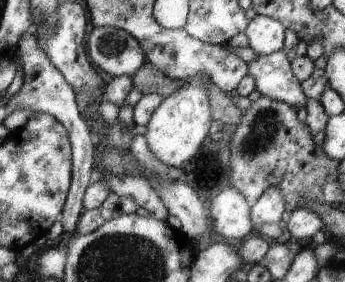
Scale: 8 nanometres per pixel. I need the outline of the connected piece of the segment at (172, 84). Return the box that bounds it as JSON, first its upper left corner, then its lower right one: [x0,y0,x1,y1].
[132,62,186,98]

